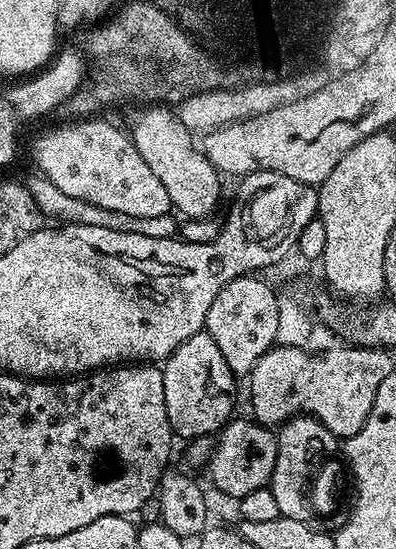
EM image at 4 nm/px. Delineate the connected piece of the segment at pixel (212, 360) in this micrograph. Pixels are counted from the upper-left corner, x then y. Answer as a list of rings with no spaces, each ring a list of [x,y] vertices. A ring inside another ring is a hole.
[[[206,331],[190,335],[190,339],[186,339],[180,344],[163,362],[162,368],[164,371],[162,387],[166,395],[166,415],[170,419],[173,434],[177,438],[188,437],[187,439],[211,438],[213,435],[219,434],[233,416],[232,396],[236,393],[238,377],[237,374],[230,371],[230,367],[226,367],[226,358],[222,355],[222,351],[218,351],[218,343],[214,343],[214,339],[210,339],[210,335]]]

